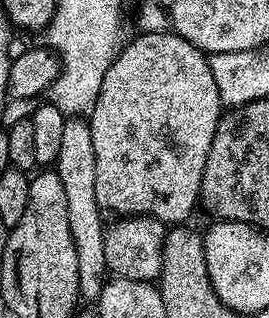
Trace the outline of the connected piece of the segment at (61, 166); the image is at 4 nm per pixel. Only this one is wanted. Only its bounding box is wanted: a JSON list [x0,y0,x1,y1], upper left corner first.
[54,118,109,301]

